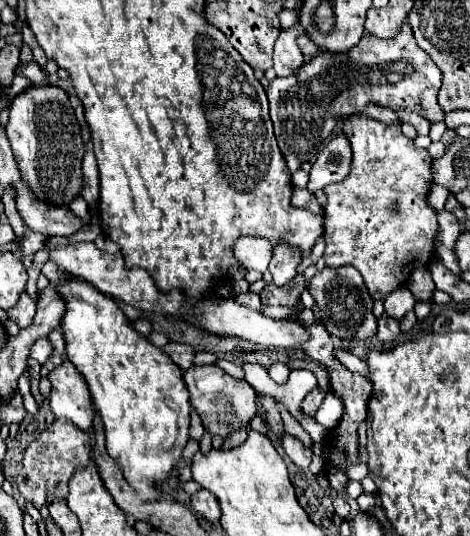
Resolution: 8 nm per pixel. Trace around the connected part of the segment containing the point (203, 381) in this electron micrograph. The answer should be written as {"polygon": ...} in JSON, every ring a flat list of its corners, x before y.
{"polygon":[[217,364,211,366,191,366,185,372,185,384,191,394,191,406,197,408,205,430,211,434,219,434,225,438,231,430,247,426,251,418,257,414,255,390,245,380,235,380,227,372,223,372]]}

